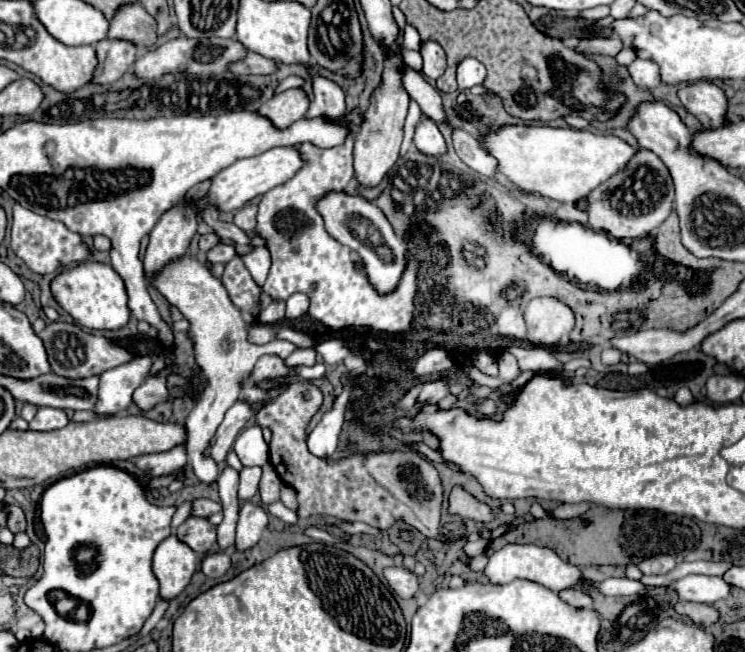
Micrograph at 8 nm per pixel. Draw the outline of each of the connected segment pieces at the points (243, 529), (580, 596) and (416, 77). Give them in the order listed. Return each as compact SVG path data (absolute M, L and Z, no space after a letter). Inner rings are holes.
M253 503L241 505L239 521L237 521L235 551L243 553L243 551L253 549L259 543L265 527L267 527L267 513L261 507L257 507Z
M575 587L575 589L569 589L569 591L561 591L559 597L561 597L561 601L565 601L567 605L577 607L577 609L587 609L587 607L591 607L591 597L589 597L587 591L581 589L581 587Z
M405 69L405 89L409 91L409 97L415 99L421 107L421 111L431 117L433 121L441 123L441 125L447 125L449 119L447 119L447 113L443 109L443 101L441 101L441 95L427 83L427 79L413 71L413 69Z

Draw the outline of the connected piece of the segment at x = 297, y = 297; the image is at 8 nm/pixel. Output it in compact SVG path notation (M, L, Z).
M295 293L295 295L291 295L285 301L285 305L287 305L285 317L287 319L297 319L297 317L301 317L301 315L307 313L307 309L309 309L309 297L303 295L303 293Z

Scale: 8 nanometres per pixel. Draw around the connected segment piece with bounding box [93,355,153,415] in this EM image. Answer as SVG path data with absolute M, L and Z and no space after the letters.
M137 357L133 363L101 373L93 413L115 415L125 411L133 403L133 391L147 379L149 363L153 363L153 357Z

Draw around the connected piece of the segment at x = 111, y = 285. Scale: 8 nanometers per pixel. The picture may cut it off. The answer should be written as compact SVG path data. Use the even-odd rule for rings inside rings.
M97 261L81 263L69 271L61 271L53 279L51 291L57 303L75 319L75 323L89 329L121 329L131 317L123 279L113 271L113 267Z

